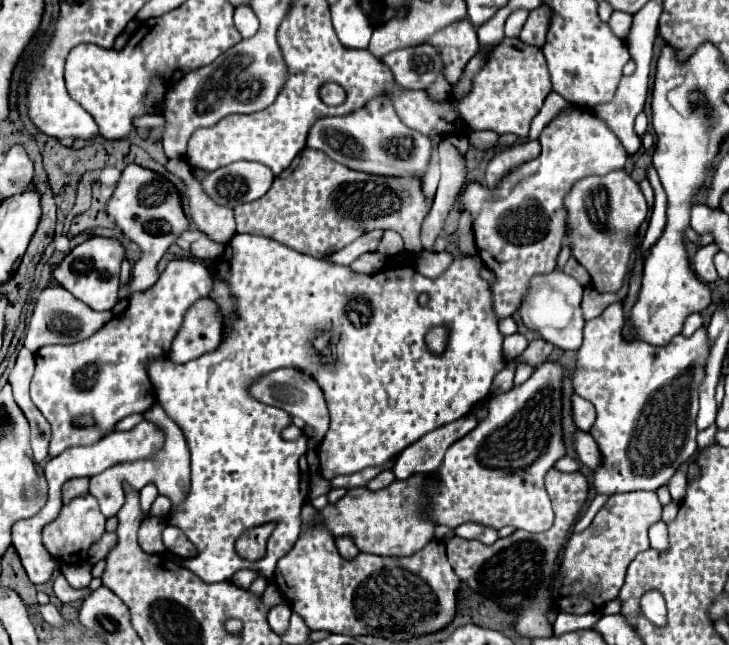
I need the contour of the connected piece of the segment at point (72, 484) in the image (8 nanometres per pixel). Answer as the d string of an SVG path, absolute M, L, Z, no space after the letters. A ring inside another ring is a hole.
M86 477L66 481L64 487L62 487L62 501L64 503L70 503L72 499L86 495L88 493L88 487L90 487L90 479L86 479Z

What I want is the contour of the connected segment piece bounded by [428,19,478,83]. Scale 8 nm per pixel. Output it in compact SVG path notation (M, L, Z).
M468 19L452 23L444 31L430 37L428 43L434 45L436 51L442 55L442 59L446 63L444 75L446 75L448 83L456 83L460 79L464 65L478 51L476 29Z

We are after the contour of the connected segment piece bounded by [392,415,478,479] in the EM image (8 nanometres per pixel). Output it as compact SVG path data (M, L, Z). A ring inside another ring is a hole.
M466 415L458 421L442 425L438 429L426 433L424 437L420 437L416 443L406 447L402 451L402 455L396 457L394 467L392 467L396 479L408 479L414 473L432 473L432 471L436 471L438 465L442 465L446 449L454 441L458 441L460 437L470 433L476 425L478 425L476 417Z

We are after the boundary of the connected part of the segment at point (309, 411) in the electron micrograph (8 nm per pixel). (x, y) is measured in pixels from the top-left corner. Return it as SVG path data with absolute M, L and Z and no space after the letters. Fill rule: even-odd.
M276 369L276 371L264 375L262 379L258 379L258 383L252 385L250 393L256 399L260 399L262 403L266 403L266 405L280 407L280 409L288 411L290 415L304 419L304 423L308 423L304 427L304 433L308 437L314 437L314 429L318 431L318 437L324 437L324 433L328 431L330 417L328 417L328 407L326 407L326 399L322 395L322 389L318 387L318 383L310 375L306 375L306 373L298 371L298 369Z

